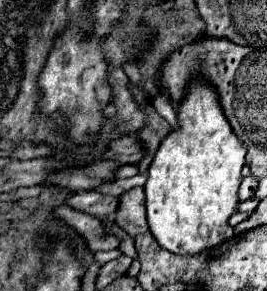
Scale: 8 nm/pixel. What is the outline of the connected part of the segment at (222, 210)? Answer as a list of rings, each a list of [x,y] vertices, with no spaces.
[[[193,77],[185,95],[177,107],[177,127],[169,131],[169,135],[161,141],[155,159],[149,167],[149,177],[145,183],[145,201],[147,201],[147,221],[153,237],[159,245],[171,253],[193,255],[203,249],[217,247],[219,243],[233,237],[233,229],[227,227],[227,219],[235,211],[237,205],[237,189],[241,185],[241,169],[245,165],[247,149],[233,133],[229,121],[223,115],[219,105],[219,93],[211,87],[211,83],[203,77]]]

